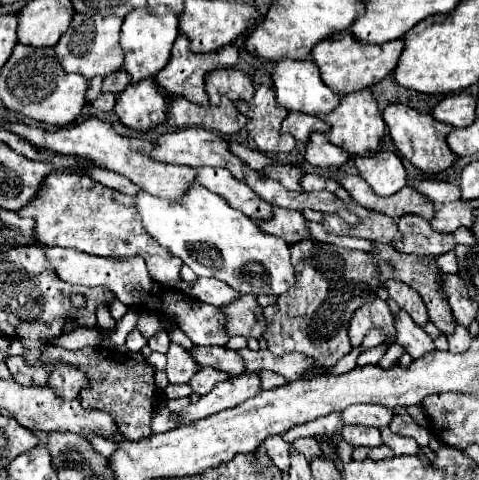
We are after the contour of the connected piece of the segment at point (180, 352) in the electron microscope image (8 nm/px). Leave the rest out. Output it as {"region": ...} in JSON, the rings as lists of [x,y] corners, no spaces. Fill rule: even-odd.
{"region":[[[175,343],[169,345],[167,367],[165,367],[169,383],[187,383],[187,379],[191,379],[191,375],[197,369],[199,369],[199,365],[195,365],[191,355],[183,347],[179,347]]]}

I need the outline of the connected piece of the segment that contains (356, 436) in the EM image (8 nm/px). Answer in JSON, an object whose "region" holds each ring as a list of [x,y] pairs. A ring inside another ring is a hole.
{"region":[[[343,427],[343,439],[353,447],[377,447],[383,443],[379,429],[375,427]]]}

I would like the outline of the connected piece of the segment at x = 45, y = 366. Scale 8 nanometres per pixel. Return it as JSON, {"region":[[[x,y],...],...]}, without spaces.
{"region":[[[47,345],[39,357],[39,365],[29,365],[23,357],[9,357],[7,367],[13,373],[13,379],[21,385],[47,385],[47,377],[51,377],[51,365],[55,363],[69,363],[83,371],[89,379],[89,385],[81,389],[79,397],[81,403],[89,409],[103,409],[109,413],[117,429],[129,439],[143,439],[149,435],[149,423],[153,417],[153,403],[155,403],[155,381],[153,381],[153,367],[147,361],[135,361],[127,353],[117,353],[107,347],[85,347],[79,351],[67,351],[55,345]]]}

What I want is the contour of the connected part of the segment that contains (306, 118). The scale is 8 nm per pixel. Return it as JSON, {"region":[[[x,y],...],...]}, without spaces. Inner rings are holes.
{"region":[[[289,113],[283,119],[283,131],[289,131],[297,141],[309,141],[313,131],[321,131],[321,133],[329,133],[331,127],[327,127],[325,121],[321,121],[315,115],[307,115],[307,113]]]}

